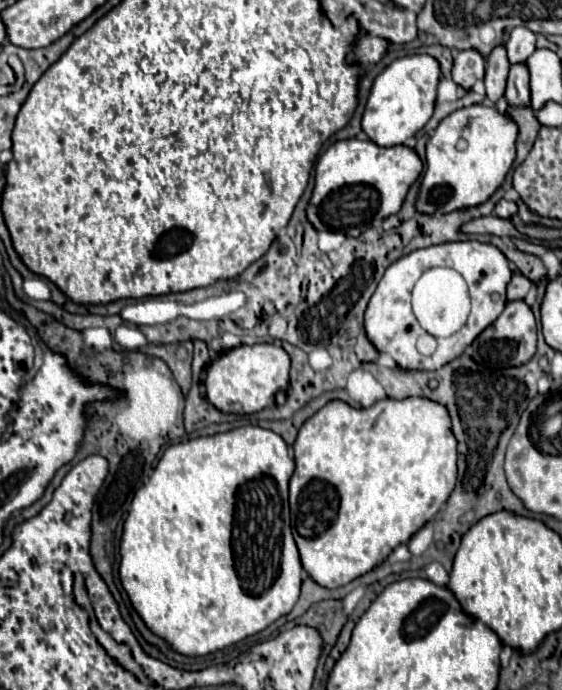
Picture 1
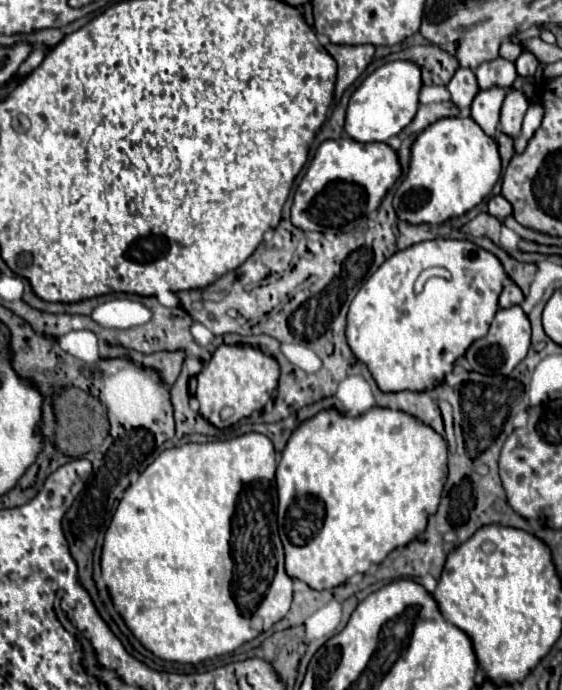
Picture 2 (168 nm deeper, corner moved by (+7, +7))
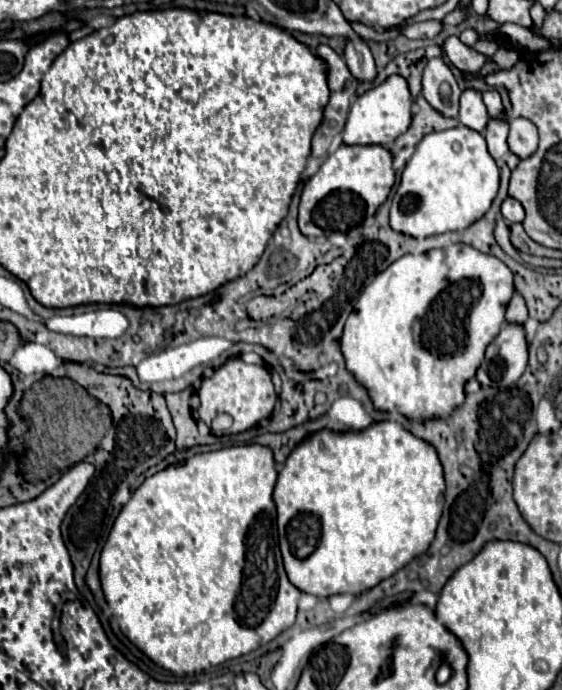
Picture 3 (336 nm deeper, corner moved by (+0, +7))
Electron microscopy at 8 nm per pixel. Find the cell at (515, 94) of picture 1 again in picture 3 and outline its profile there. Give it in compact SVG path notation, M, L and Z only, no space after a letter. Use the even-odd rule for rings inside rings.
M525 118L509 120L509 148L521 160L529 158L539 144L537 126Z

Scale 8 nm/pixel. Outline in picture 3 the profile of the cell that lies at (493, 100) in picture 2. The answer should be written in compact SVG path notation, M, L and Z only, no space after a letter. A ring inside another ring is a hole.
M489 120L489 124L487 124L485 140L487 140L487 146L489 146L489 154L495 160L503 158L509 152L509 146L507 146L507 130L509 130L507 122Z

